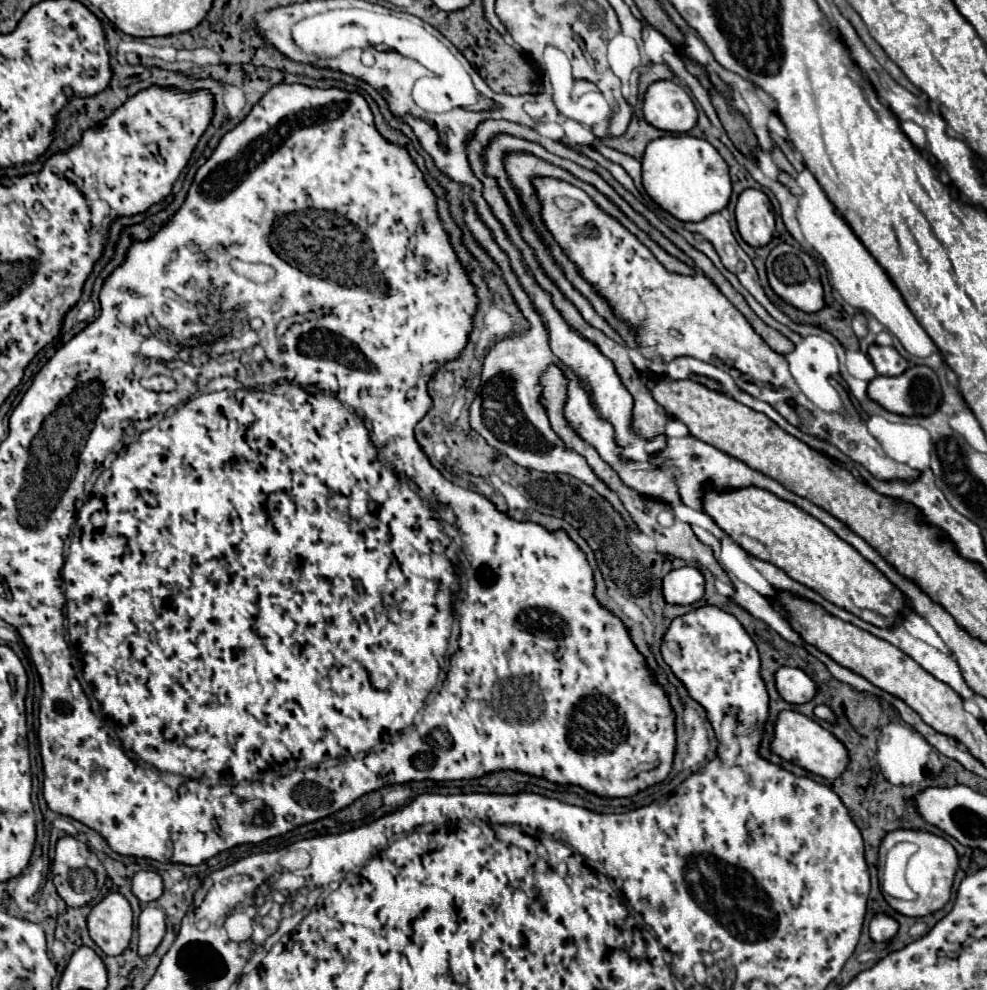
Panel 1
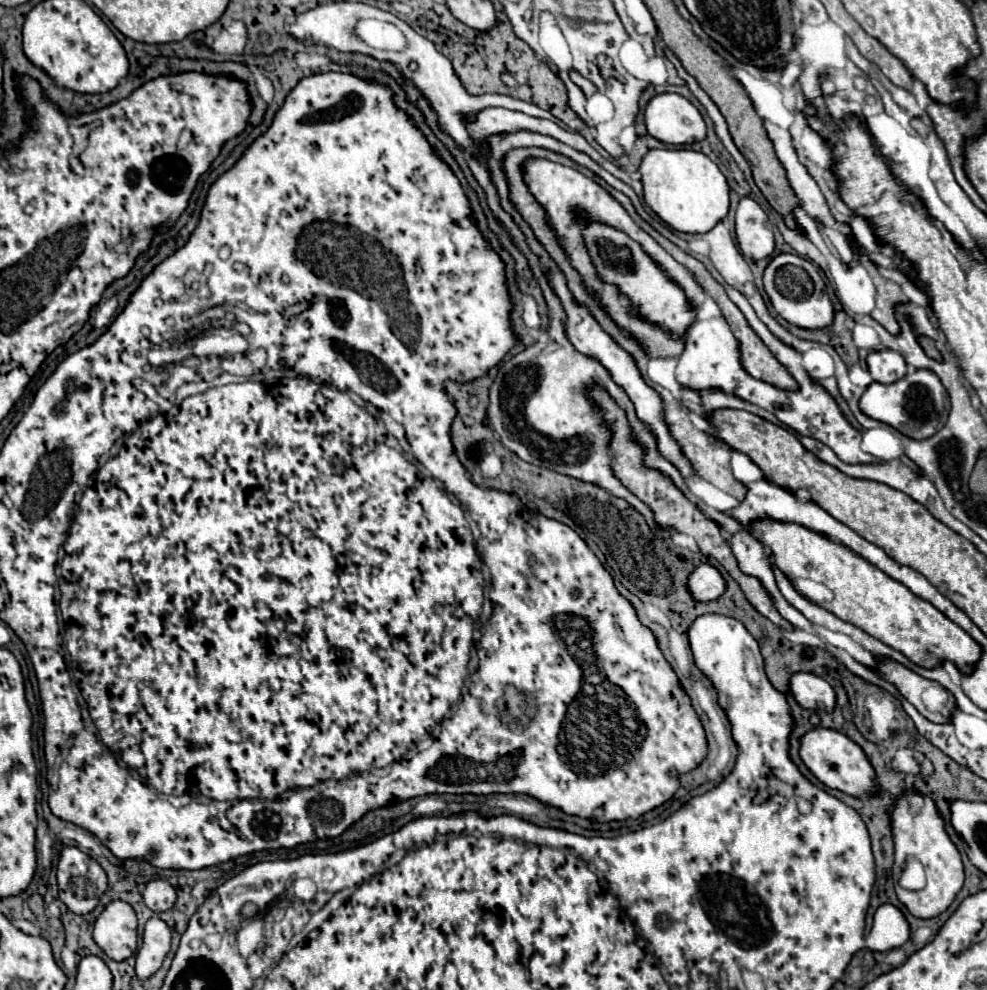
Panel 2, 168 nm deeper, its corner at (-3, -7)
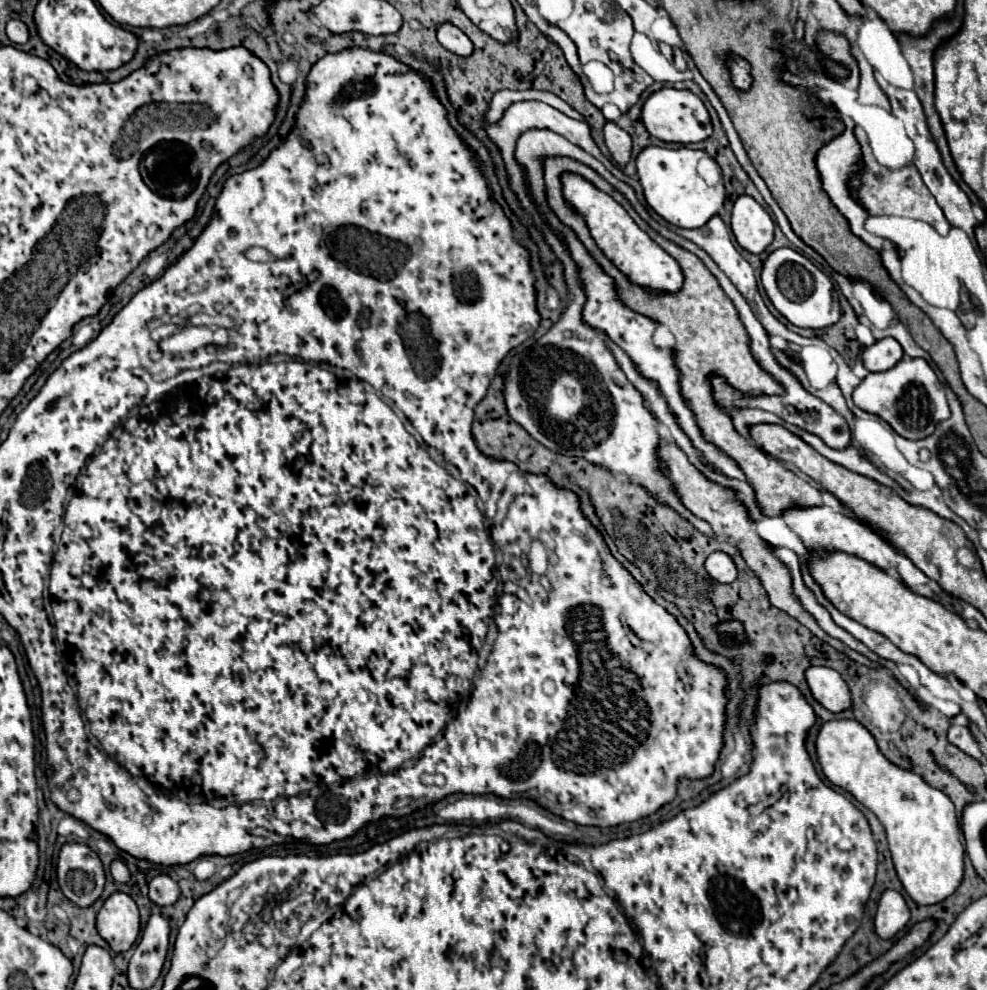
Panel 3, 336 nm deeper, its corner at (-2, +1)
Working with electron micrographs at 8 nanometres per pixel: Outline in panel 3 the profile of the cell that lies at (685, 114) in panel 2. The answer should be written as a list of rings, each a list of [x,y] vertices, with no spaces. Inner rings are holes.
[[[660,88],[654,92],[642,106],[642,122],[646,130],[662,140],[662,142],[672,142],[672,144],[692,144],[692,142],[702,142],[712,134],[712,122],[710,114],[704,106],[704,102],[692,94],[690,90],[676,90],[676,88]]]

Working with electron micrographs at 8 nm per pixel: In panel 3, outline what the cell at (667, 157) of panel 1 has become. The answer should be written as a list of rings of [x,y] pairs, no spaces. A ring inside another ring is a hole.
[[[648,146],[636,158],[638,180],[644,188],[648,206],[658,212],[668,224],[678,228],[700,228],[724,206],[726,190],[724,184],[708,186],[702,176],[696,172],[696,164],[704,158],[706,152],[690,148],[660,148]]]

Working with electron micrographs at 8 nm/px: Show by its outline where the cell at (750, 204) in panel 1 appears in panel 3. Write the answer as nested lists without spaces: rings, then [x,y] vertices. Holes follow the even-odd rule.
[[[740,196],[732,210],[732,232],[744,250],[760,254],[774,238],[774,222],[752,196]]]

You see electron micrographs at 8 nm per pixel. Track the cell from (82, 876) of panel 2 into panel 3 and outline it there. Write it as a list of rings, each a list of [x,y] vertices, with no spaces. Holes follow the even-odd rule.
[[[64,844],[56,872],[64,896],[78,906],[92,906],[104,890],[104,866],[98,854],[86,844]]]

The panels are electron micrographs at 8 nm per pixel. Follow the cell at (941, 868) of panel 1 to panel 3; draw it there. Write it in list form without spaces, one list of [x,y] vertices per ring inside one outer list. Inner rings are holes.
[[[858,720],[822,724],[816,738],[816,752],[824,776],[834,786],[850,792],[882,822],[898,878],[908,896],[928,906],[954,894],[964,875],[965,848],[950,798],[926,784],[918,774],[892,764]]]

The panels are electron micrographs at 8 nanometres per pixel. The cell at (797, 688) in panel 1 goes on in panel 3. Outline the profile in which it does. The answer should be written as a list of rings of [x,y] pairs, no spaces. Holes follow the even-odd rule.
[[[812,666],[806,670],[806,680],[814,698],[830,712],[842,712],[852,708],[850,690],[836,670]]]

